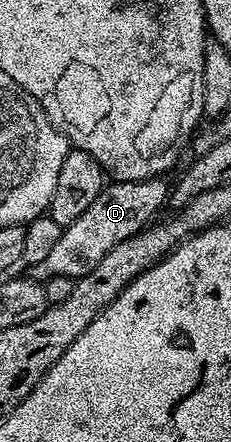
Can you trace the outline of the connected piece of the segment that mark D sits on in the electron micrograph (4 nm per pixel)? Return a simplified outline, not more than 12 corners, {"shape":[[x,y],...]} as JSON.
{"shape":[[166,179],[115,180],[30,279],[87,276],[169,200]]}

